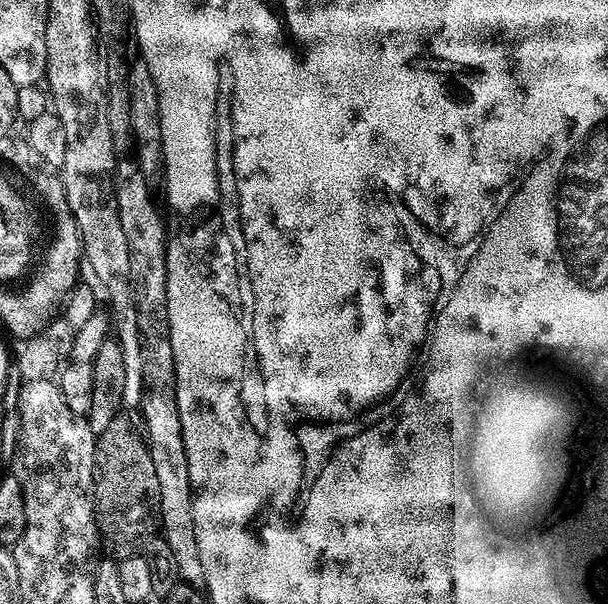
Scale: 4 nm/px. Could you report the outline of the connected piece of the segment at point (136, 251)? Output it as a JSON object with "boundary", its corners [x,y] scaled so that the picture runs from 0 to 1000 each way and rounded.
{"boundary":[[[234,291],[209,300],[186,329],[196,344],[199,382],[212,402],[212,449],[215,474],[222,483],[225,541],[232,568],[232,614],[235,616],[235,657],[227,679],[235,684],[238,727],[248,752],[258,805],[258,849],[265,858],[265,882],[271,907],[294,940],[293,954],[308,962],[334,960],[334,940],[324,906],[324,886],[317,873],[317,826],[311,770],[304,753],[304,727],[298,714],[298,680],[291,674],[288,646],[288,603],[285,568],[278,561],[275,526],[275,389],[271,363],[258,353],[248,313]]]}

